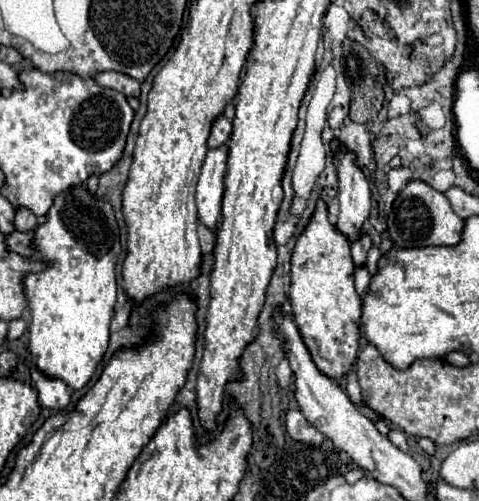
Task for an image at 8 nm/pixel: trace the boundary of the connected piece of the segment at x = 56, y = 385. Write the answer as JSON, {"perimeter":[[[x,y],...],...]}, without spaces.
{"perimeter":[[[31,366],[31,376],[33,376],[33,384],[37,388],[39,394],[39,402],[45,408],[51,410],[63,410],[69,406],[71,402],[71,394],[67,390],[67,384],[63,384],[63,380],[53,380],[47,378],[45,374],[41,374],[35,366]]]}

